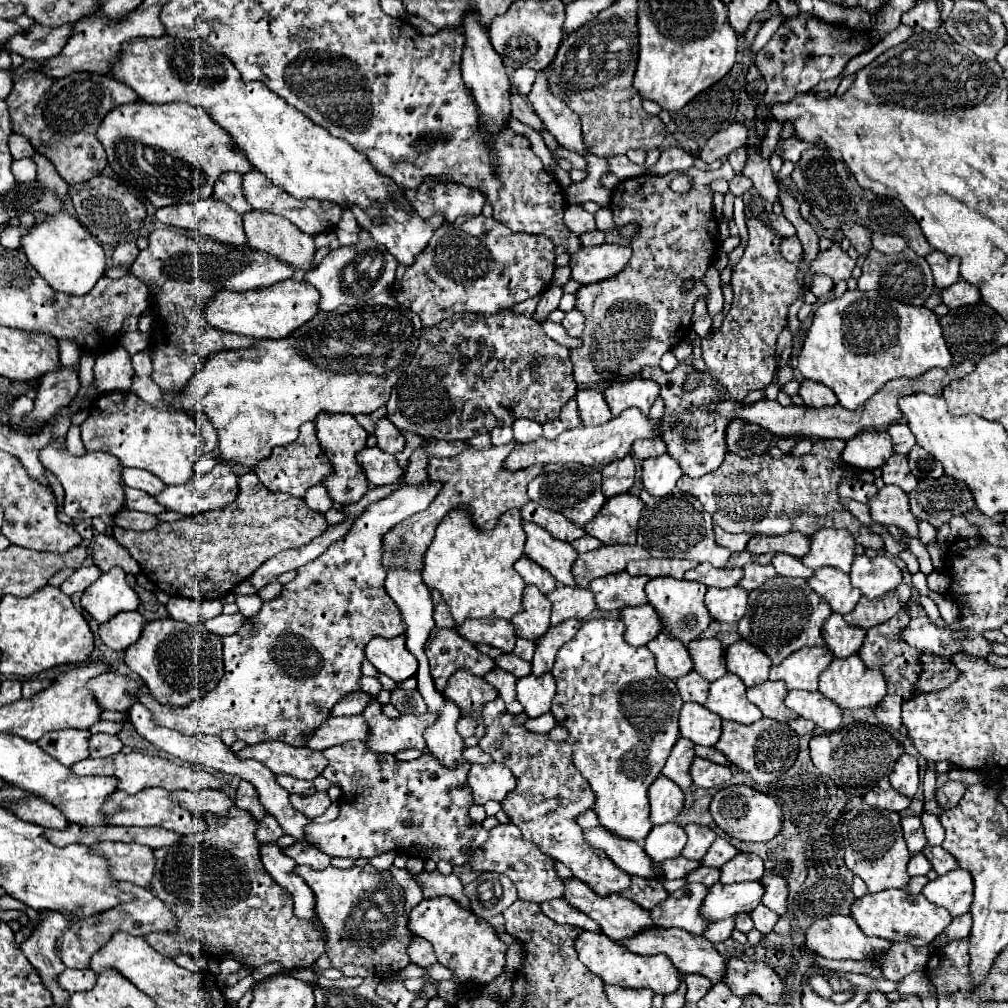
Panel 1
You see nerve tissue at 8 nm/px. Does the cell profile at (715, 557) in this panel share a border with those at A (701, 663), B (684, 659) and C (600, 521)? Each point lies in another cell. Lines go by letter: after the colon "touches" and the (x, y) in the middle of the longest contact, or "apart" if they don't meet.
A: apart
B: apart
C: touches (640, 516)

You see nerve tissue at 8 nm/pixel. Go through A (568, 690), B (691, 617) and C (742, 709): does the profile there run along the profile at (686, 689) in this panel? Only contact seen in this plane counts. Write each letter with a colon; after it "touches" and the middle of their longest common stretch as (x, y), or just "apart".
A: touches (678, 690)
B: apart
C: touches (708, 693)

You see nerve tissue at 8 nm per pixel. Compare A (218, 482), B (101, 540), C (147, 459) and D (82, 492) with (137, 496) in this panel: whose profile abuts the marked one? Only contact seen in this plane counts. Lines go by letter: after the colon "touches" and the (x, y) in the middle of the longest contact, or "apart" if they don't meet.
A: touches (160, 503)
B: apart
C: apart
D: touches (124, 497)

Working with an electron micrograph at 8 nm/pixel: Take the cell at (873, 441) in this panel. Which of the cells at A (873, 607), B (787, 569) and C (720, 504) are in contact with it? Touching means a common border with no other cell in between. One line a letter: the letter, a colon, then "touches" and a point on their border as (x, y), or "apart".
A: apart
B: apart
C: touches (842, 451)

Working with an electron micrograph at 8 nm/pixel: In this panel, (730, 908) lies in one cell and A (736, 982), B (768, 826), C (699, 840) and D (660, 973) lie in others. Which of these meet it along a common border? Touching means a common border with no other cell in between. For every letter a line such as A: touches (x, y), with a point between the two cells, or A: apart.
A: apart
B: apart
C: apart
D: apart

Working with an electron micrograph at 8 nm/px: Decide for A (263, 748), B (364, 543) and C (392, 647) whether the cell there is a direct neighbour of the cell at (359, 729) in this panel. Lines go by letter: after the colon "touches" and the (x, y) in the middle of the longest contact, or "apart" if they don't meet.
A: touches (314, 749)
B: touches (312, 731)
C: apart

